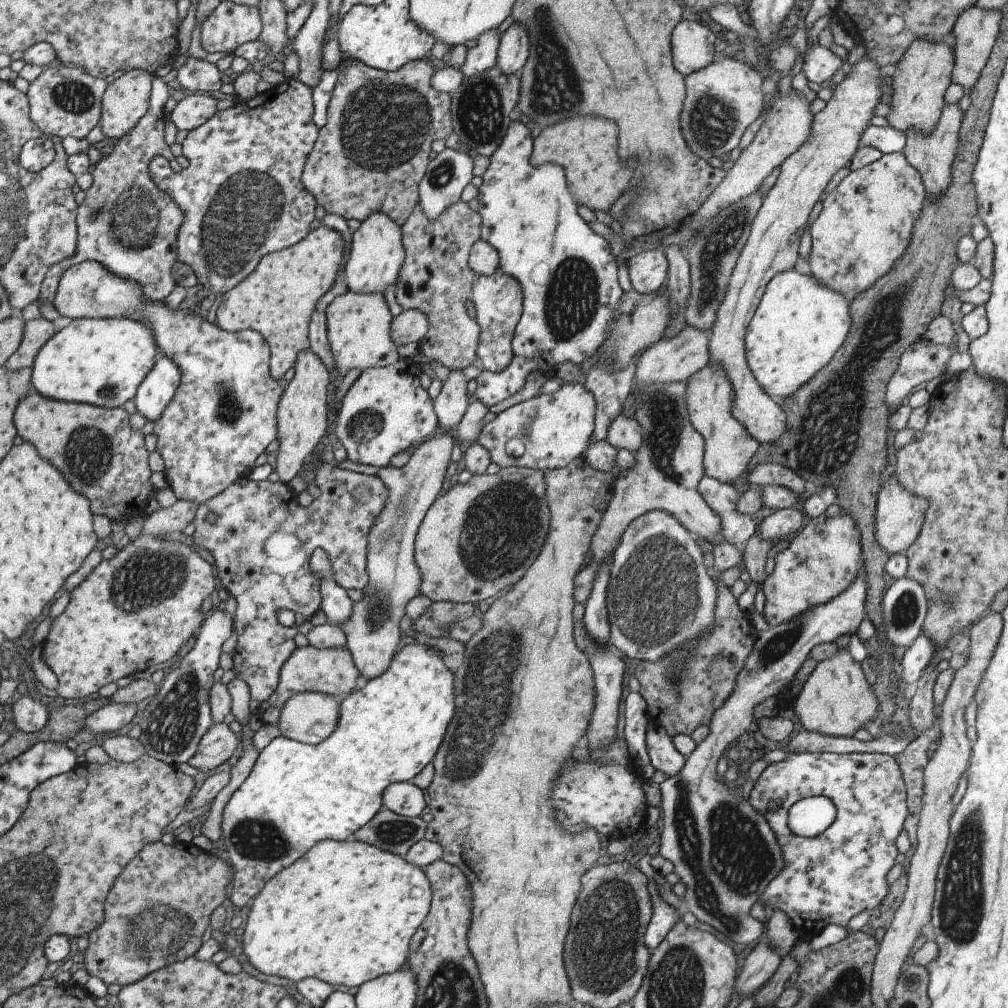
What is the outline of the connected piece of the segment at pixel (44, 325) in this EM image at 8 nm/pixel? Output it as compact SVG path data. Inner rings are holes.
M33 318L23 324L23 338L18 351L7 360L4 368L11 372L30 368L41 346L55 334L55 326L45 318Z

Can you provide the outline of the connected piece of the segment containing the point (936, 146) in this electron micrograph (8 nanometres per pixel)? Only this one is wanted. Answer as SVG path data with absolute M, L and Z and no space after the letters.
M944 105L939 114L939 120L931 128L931 132L919 132L919 130L905 130L905 145L900 151L903 157L921 176L926 198L939 200L943 192L947 190L947 184L951 182L951 162L957 153L958 138L962 112L956 105Z

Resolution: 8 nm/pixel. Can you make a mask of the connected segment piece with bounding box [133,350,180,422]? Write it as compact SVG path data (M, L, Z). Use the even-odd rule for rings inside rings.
M157 350L153 356L151 370L139 382L135 392L133 404L136 413L141 414L149 422L158 420L163 408L167 407L171 396L175 394L179 380L179 368L169 360L169 356Z

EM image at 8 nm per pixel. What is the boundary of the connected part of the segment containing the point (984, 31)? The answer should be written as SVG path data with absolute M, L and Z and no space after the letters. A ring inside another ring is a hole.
M975 5L965 8L965 12L960 9L957 15L957 20L950 31L953 32L950 36L951 50L953 50L953 70L950 80L954 84L959 84L965 91L973 87L987 63L999 31L999 20L1001 14L997 10L983 10Z

